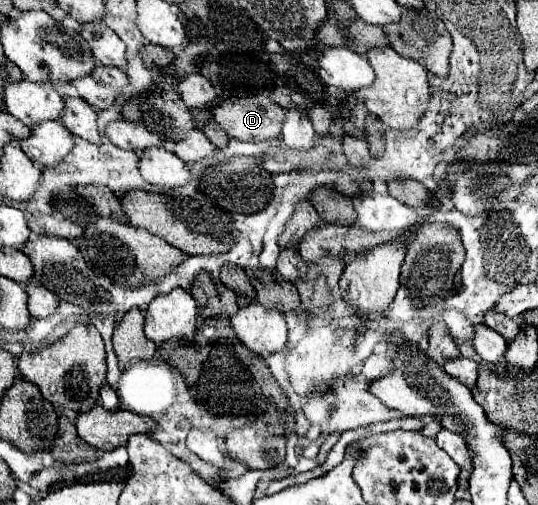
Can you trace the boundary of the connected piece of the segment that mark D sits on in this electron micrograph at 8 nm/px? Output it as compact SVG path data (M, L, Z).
M256 95L250 99L238 99L234 103L218 103L212 109L214 119L218 125L234 139L240 141L268 141L282 137L282 123L284 123L284 109L270 101L264 95Z

